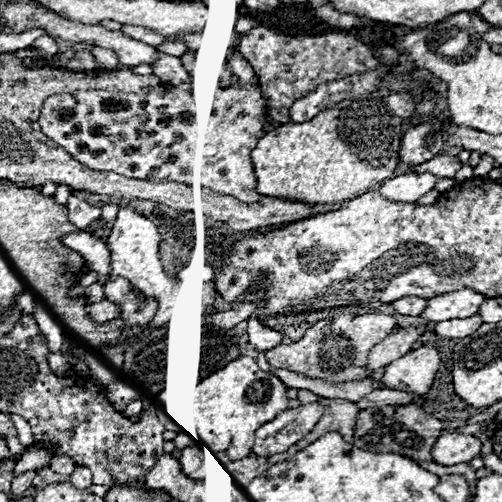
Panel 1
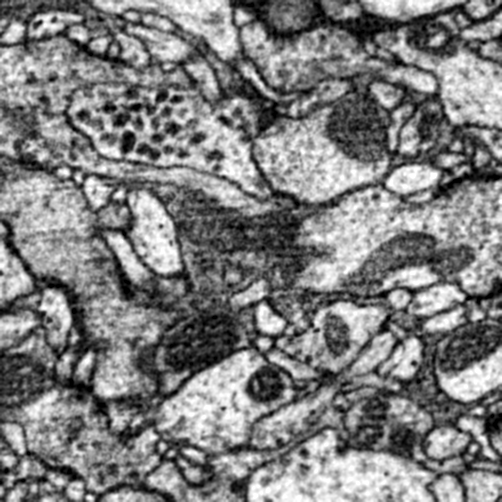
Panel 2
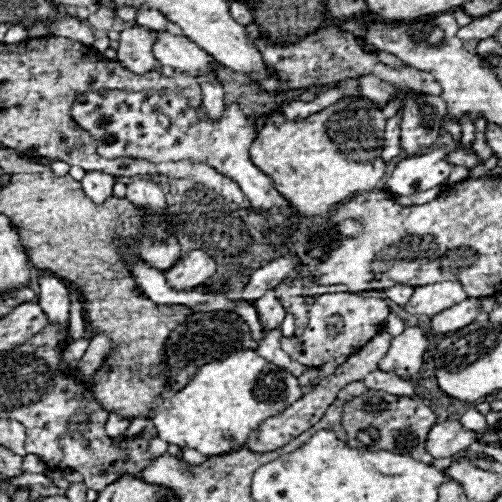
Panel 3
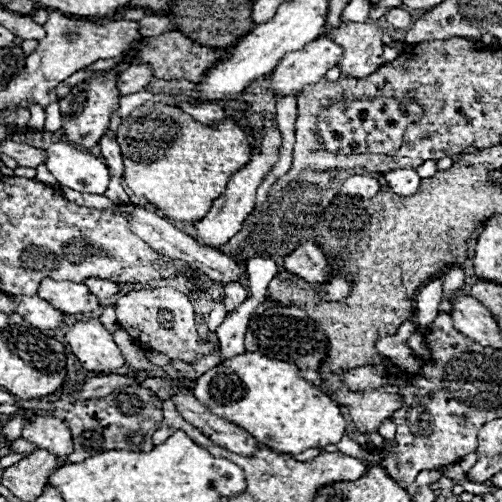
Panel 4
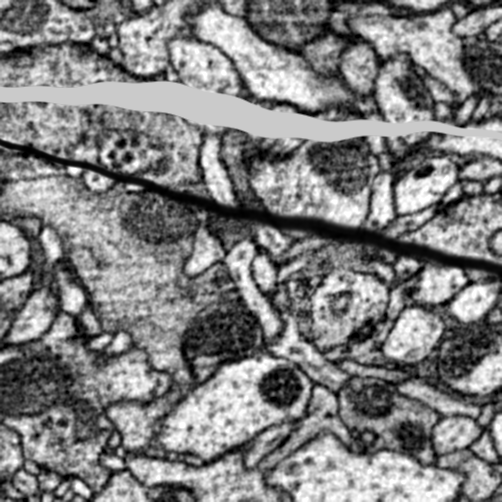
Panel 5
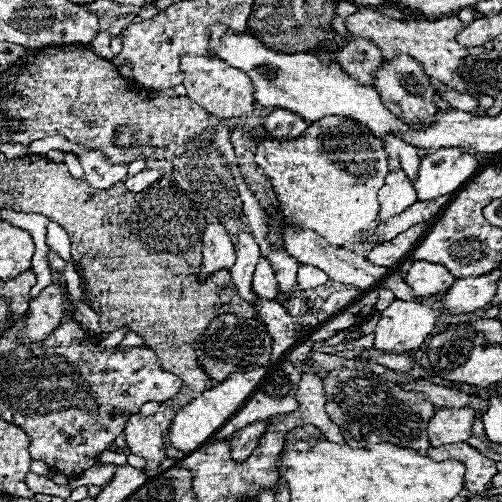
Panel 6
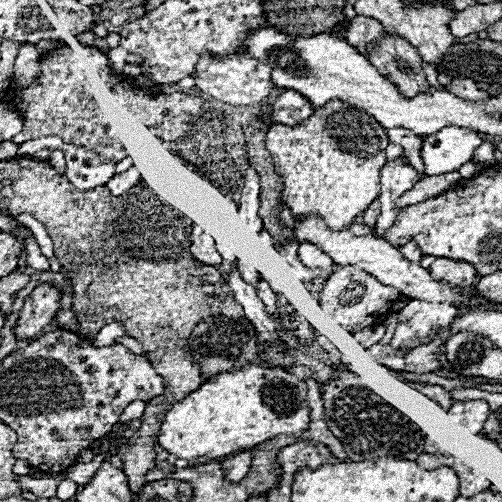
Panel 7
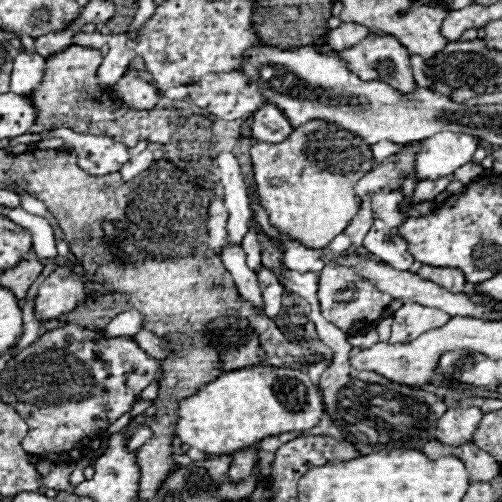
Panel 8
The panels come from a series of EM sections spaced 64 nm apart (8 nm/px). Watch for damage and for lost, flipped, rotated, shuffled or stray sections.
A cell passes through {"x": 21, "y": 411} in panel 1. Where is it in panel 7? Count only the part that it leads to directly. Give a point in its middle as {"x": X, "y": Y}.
{"x": 60, "y": 395}

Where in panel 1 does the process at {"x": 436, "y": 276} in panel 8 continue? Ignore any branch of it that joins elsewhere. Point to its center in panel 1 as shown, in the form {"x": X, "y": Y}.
{"x": 463, "y": 304}

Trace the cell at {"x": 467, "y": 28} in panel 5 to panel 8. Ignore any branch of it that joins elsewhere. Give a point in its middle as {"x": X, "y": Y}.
{"x": 475, "y": 17}

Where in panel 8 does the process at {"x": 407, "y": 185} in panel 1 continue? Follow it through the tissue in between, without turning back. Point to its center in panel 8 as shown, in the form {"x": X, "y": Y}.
{"x": 441, "y": 156}

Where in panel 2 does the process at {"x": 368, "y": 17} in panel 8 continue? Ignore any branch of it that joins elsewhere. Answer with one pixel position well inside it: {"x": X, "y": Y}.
{"x": 476, "y": 91}

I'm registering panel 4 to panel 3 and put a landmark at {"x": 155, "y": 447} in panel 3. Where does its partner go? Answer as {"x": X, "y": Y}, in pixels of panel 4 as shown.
{"x": 346, "y": 447}

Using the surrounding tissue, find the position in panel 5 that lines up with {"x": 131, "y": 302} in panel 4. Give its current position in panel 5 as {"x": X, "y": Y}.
{"x": 374, "y": 292}

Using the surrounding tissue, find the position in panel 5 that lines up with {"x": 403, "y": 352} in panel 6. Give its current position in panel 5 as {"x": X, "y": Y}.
{"x": 412, "y": 358}

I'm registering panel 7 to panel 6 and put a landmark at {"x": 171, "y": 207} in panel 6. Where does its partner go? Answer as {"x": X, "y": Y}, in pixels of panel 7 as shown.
{"x": 155, "y": 214}

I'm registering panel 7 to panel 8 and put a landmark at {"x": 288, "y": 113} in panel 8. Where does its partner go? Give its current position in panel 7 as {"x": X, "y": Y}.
{"x": 304, "y": 98}

